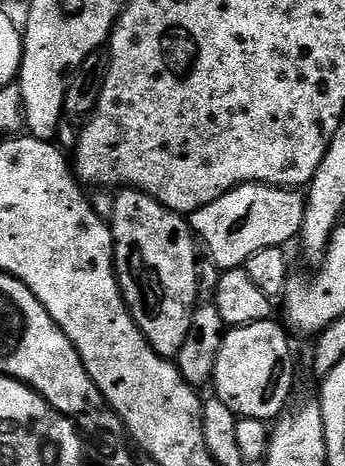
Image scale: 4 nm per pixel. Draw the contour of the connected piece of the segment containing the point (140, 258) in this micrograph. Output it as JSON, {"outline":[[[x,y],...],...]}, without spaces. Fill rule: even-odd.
{"outline":[[[126,188],[118,191],[113,200],[111,217],[113,269],[117,271],[117,285],[121,288],[121,297],[125,299],[135,326],[139,326],[143,338],[147,338],[151,350],[155,350],[155,354],[159,354],[165,360],[173,360],[179,354],[179,350],[183,350],[187,330],[191,330],[193,310],[199,304],[197,299],[199,253],[197,253],[195,233],[190,221],[182,213],[164,208],[158,200],[151,198],[146,192],[138,192],[136,188]]]}

